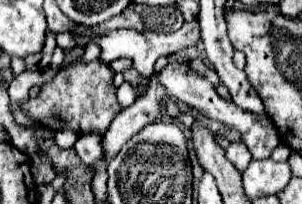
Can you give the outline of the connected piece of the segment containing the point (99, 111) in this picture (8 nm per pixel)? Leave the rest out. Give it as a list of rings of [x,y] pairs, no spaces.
[[[76,59],[72,67],[60,71],[50,83],[42,85],[42,91],[36,99],[28,99],[22,109],[30,119],[40,123],[42,127],[50,127],[52,131],[70,129],[76,135],[82,133],[104,133],[110,125],[110,119],[118,115],[116,105],[116,89],[112,87],[112,69],[108,65],[102,65],[98,59],[92,63],[82,63]]]

